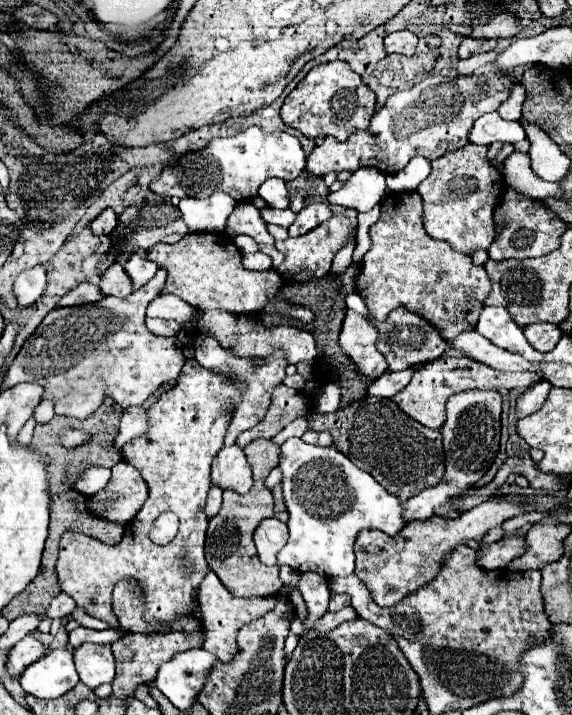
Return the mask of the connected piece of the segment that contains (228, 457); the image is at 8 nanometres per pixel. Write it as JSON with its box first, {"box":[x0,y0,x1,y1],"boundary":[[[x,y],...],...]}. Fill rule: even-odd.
{"box":[211,444,253,494],"boundary":[[[233,444],[233,446],[223,446],[219,450],[219,454],[213,460],[211,482],[219,484],[221,488],[233,488],[239,494],[247,492],[253,486],[251,468],[245,460],[243,448]]]}

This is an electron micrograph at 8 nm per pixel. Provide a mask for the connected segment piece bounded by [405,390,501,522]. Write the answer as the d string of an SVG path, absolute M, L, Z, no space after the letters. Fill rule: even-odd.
M467 390L449 398L447 420L441 428L443 452L445 452L445 474L439 484L421 490L417 496L409 498L405 520L427 520L435 514L435 508L449 502L449 498L459 496L469 486L473 486L491 468L499 452L501 436L501 394L485 390Z

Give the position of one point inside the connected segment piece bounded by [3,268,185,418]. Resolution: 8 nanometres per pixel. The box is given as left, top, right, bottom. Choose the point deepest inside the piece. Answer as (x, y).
(80, 354)

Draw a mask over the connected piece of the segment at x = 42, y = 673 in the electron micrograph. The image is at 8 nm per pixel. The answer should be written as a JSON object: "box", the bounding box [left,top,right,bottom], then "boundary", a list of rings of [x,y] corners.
{"box":[19,650,79,698],"boundary":[[[51,650],[37,662],[29,664],[21,672],[19,682],[27,694],[37,698],[63,696],[79,682],[73,654],[69,650]]]}

